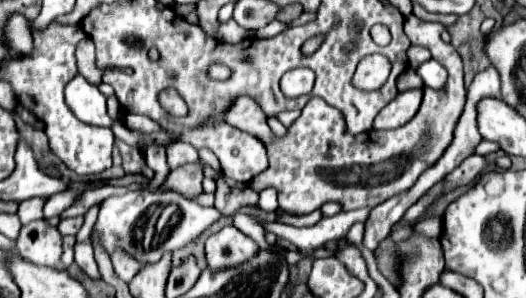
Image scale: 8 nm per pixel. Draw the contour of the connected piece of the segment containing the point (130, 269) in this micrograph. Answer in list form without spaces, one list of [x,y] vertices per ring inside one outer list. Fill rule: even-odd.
[[[114,252],[112,254],[112,264],[114,264],[114,272],[124,280],[124,282],[132,282],[132,278],[138,274],[138,270],[142,268],[140,262],[134,262],[134,258],[130,258],[124,252]]]

